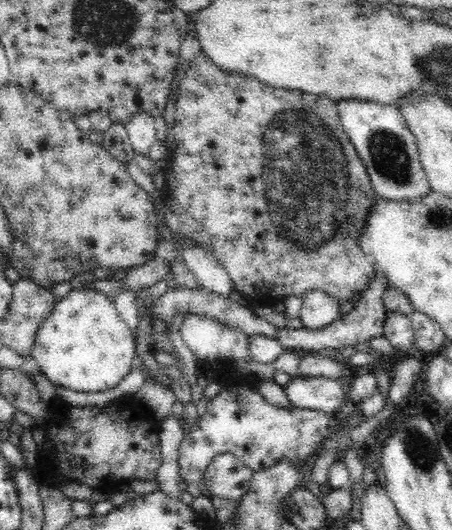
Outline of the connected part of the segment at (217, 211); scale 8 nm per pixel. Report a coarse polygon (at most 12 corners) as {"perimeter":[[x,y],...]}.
{"perimeter":[[189,61],[158,237],[274,308],[359,298],[336,102]]}

